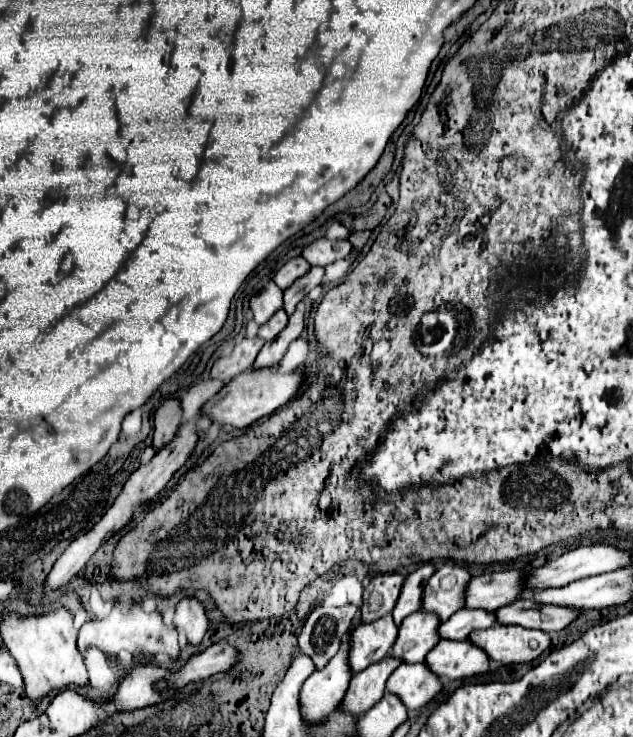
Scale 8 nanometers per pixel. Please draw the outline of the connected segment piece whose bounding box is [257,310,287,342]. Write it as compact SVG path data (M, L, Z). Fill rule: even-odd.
M279 310L269 322L265 322L265 324L259 328L257 336L259 336L261 340L265 340L265 342L271 342L271 340L275 340L275 338L279 336L279 332L281 332L285 326L287 326L287 314L285 314L285 310Z

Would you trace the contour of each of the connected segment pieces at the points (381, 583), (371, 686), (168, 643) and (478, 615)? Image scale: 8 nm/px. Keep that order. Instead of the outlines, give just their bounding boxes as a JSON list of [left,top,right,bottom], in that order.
[[361,574,405,622],[345,656,401,714],[79,600,180,661],[439,608,497,640]]

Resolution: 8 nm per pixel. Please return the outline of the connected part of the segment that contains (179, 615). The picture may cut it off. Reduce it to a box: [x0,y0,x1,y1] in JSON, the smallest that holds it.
[173,598,209,644]

